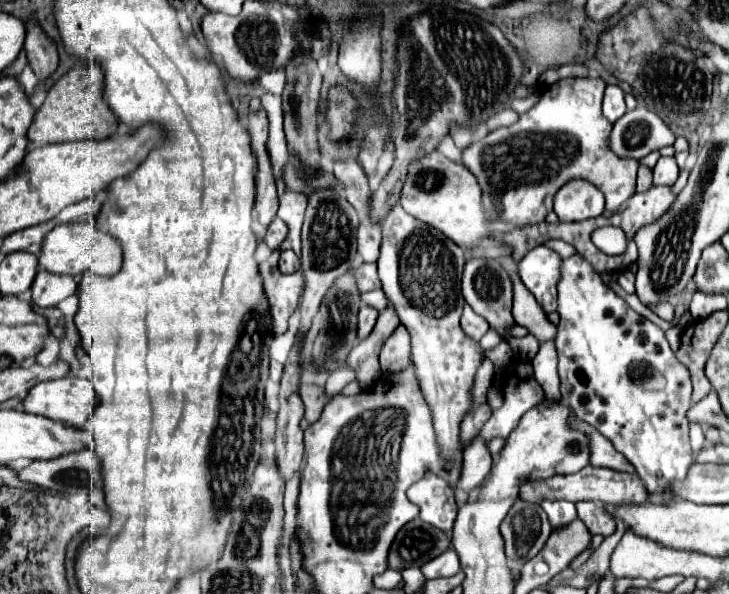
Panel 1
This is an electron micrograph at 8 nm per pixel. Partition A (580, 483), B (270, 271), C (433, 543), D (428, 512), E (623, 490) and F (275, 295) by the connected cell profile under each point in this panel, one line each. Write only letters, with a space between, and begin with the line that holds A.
A E
B F
C
D

